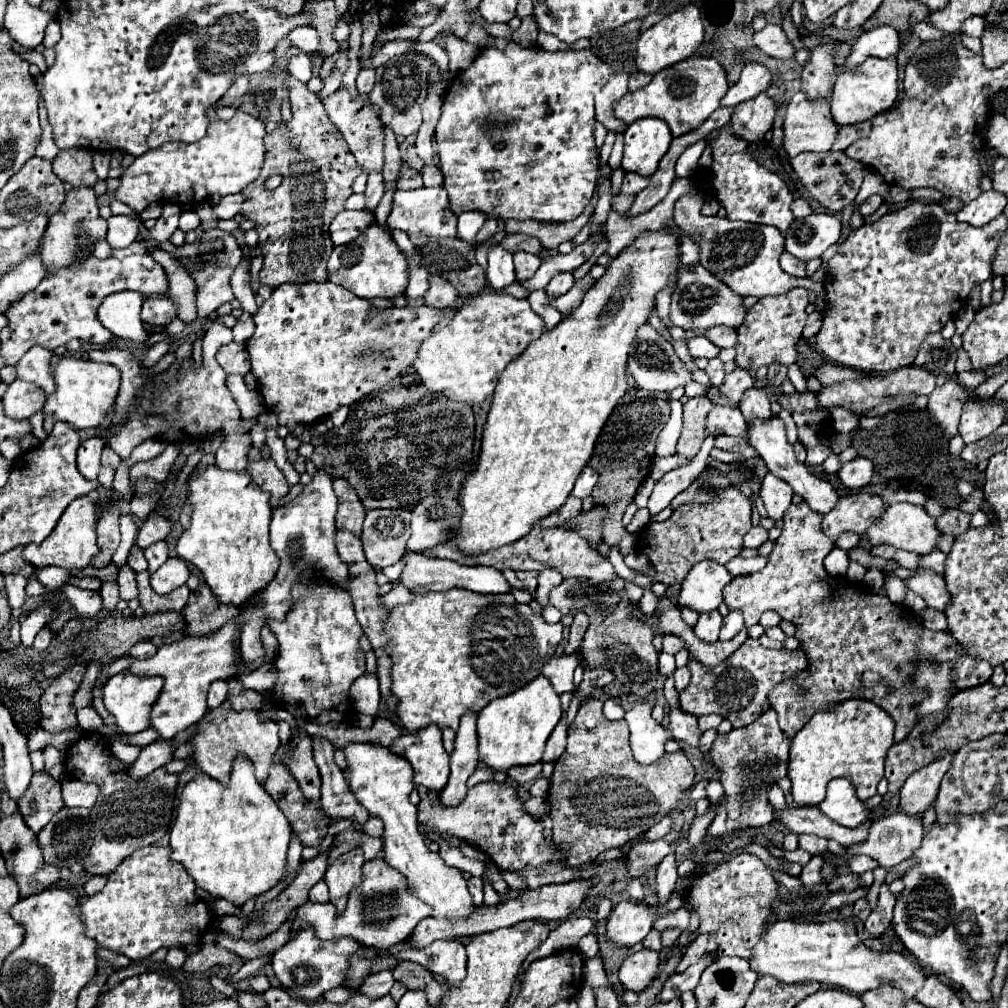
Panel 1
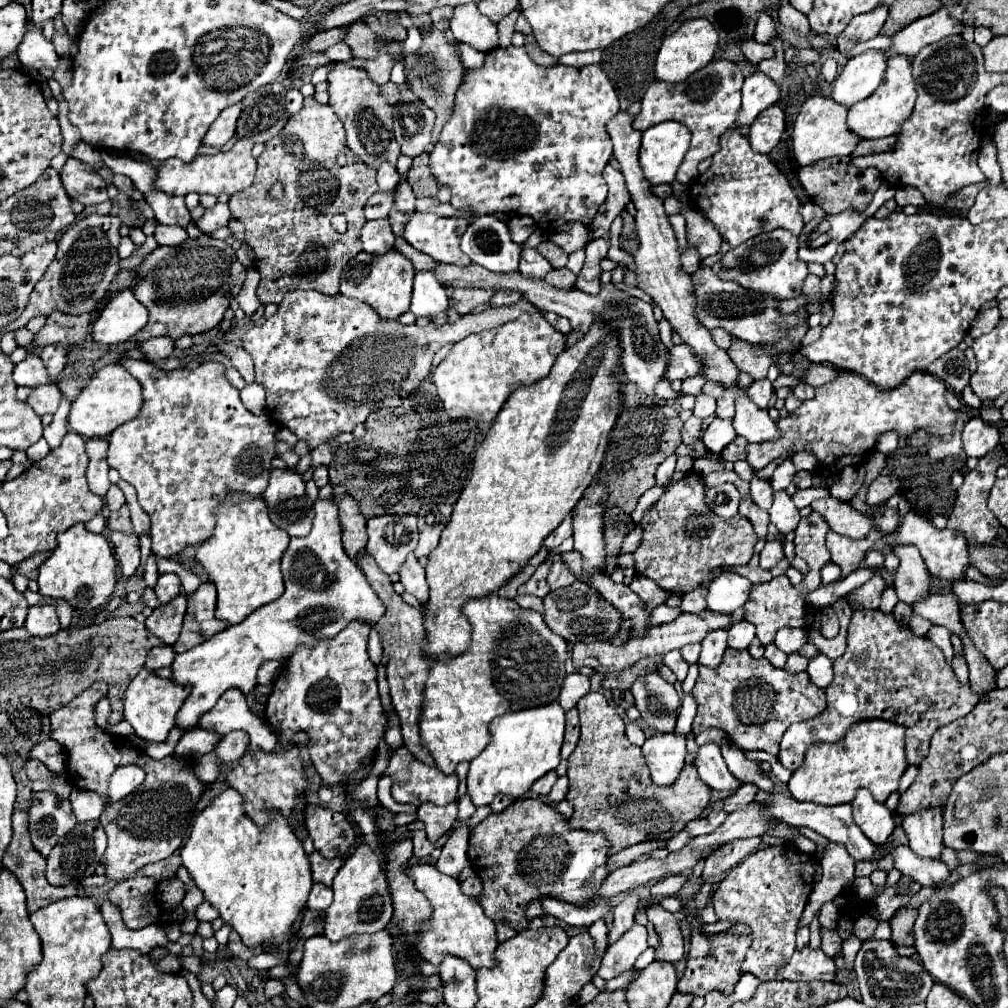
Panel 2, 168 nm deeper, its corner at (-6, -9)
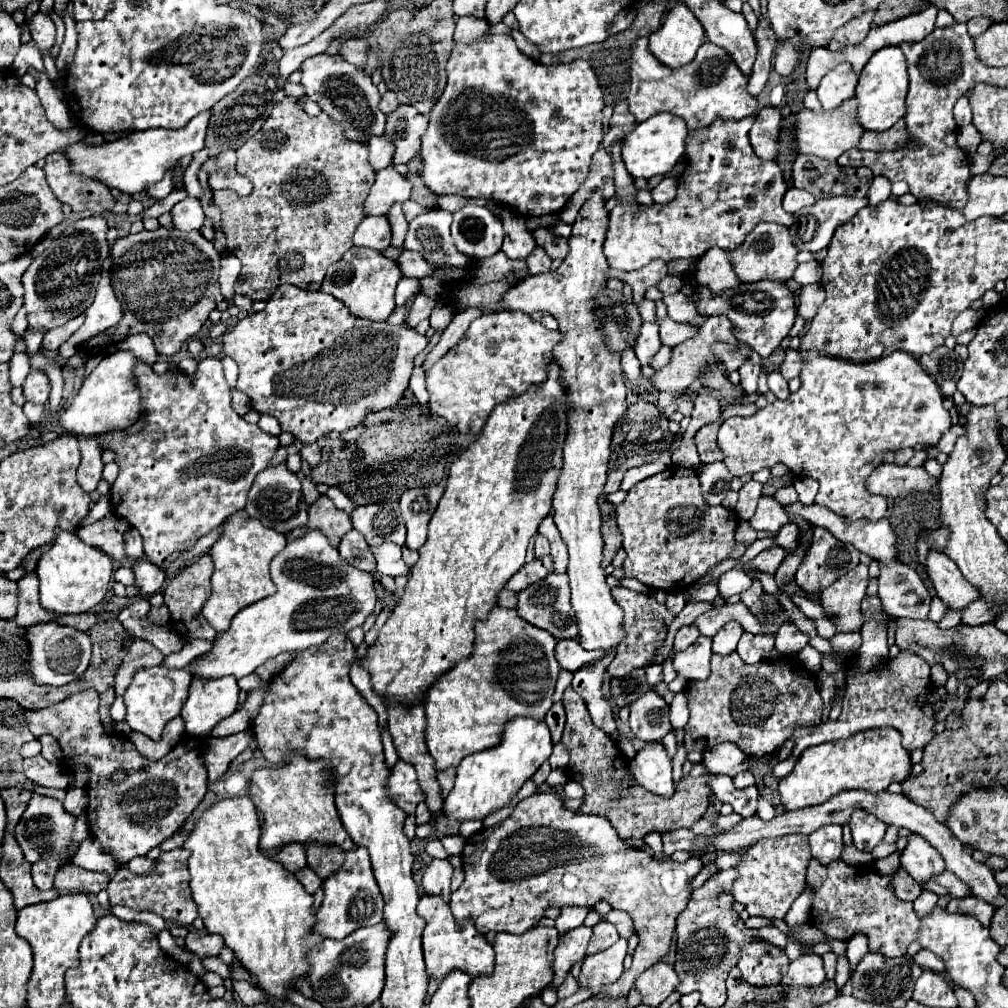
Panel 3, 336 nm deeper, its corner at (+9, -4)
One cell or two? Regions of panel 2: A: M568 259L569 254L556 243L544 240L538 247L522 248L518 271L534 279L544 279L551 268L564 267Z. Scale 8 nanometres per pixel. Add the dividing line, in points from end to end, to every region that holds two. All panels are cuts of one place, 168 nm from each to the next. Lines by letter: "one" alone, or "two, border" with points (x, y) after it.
A: two, border (535, 249), (545, 257), (552, 267)

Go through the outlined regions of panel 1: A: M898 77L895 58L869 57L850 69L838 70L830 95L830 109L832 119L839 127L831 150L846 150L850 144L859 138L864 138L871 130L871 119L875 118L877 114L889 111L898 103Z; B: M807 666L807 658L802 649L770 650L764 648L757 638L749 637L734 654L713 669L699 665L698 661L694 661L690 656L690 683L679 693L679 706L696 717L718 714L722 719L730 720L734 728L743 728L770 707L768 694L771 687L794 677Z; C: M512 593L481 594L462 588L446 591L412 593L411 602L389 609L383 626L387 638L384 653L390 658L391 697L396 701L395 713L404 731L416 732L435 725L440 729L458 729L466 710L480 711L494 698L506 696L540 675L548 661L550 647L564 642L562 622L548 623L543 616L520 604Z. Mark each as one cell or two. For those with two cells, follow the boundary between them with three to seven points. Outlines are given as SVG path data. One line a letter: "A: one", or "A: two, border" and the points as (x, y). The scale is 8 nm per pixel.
A: two, border (870, 120), (866, 119), (857, 123), (839, 126)
B: one
C: one

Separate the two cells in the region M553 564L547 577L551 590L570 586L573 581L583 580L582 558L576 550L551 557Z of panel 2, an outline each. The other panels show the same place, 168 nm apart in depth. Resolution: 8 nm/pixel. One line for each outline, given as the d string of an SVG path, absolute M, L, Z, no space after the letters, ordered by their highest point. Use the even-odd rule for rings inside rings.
M572 550L568 553L561 553L564 564L575 573L577 580L583 580L582 576L582 558L576 550Z
M561 554L554 555L551 559L553 560L553 564L547 577L547 583L550 584L551 590L570 586L573 581L577 580L575 573L564 564Z

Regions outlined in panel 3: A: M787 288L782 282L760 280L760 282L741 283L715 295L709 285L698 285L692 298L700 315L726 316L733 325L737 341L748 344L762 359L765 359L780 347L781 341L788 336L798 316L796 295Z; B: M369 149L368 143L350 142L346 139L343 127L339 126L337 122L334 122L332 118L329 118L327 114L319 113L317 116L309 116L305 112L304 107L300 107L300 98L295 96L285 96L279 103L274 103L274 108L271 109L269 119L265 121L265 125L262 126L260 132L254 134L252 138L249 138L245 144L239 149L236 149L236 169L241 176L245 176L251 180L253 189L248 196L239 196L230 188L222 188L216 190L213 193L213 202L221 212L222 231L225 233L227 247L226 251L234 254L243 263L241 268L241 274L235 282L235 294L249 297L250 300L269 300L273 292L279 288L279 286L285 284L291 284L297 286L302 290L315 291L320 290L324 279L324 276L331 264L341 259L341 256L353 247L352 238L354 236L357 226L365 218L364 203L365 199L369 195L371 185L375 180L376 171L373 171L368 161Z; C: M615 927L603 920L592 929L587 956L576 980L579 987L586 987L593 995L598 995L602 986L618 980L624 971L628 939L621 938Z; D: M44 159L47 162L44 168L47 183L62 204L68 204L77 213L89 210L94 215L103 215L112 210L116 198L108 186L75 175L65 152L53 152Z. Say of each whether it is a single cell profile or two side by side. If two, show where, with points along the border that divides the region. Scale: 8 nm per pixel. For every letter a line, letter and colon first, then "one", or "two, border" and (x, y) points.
A: one
B: one
C: two, border (620, 937), (608, 947), (587, 955)
D: one

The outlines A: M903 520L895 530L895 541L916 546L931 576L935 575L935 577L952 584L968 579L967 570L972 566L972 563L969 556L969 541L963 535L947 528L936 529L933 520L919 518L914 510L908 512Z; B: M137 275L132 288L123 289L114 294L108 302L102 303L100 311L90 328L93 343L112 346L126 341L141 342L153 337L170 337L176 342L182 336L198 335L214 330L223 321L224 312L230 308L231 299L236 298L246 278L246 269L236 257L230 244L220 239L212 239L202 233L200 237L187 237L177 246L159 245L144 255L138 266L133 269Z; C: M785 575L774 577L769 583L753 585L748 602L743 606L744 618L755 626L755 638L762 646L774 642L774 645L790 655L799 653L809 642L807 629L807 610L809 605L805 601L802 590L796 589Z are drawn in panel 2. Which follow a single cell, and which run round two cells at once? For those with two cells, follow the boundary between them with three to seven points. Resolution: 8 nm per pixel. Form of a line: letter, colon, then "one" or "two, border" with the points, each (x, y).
A: one
B: two, border (131, 288), (133, 296), (147, 310), (148, 315), (143, 326), (129, 340)
C: two, border (806, 628), (782, 626), (774, 634), (773, 641)

